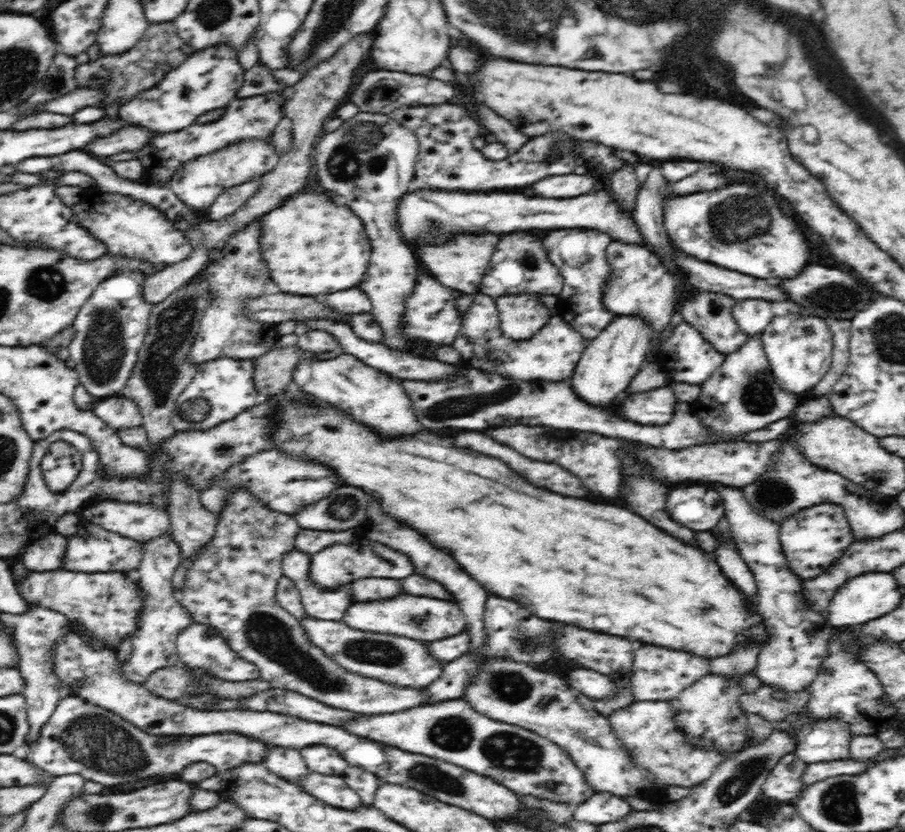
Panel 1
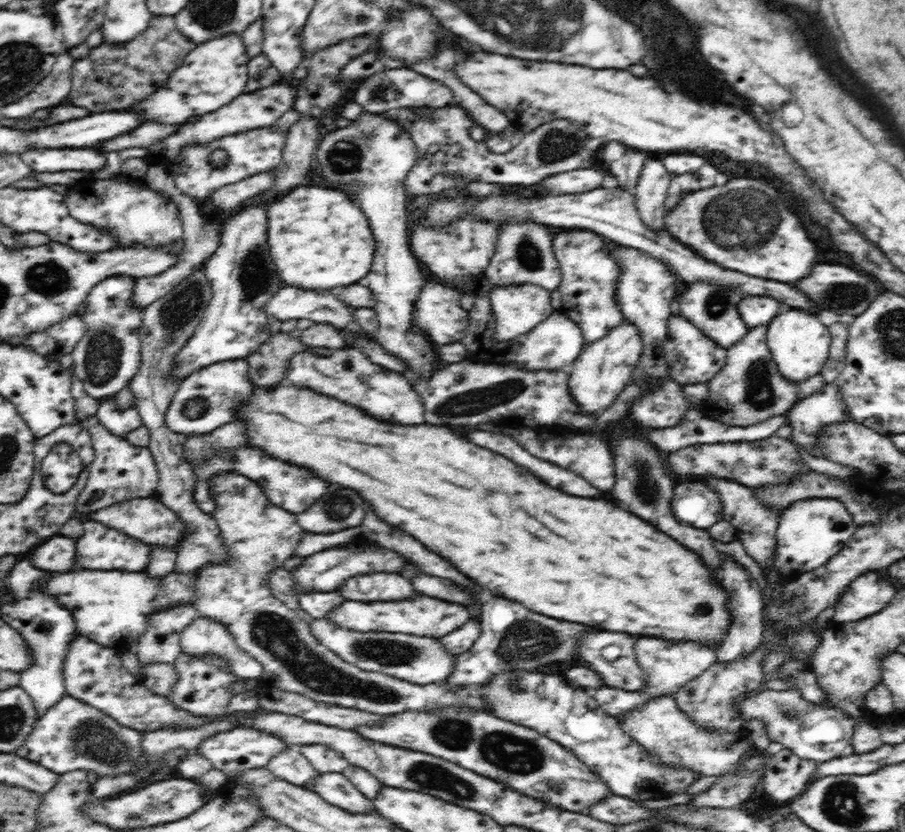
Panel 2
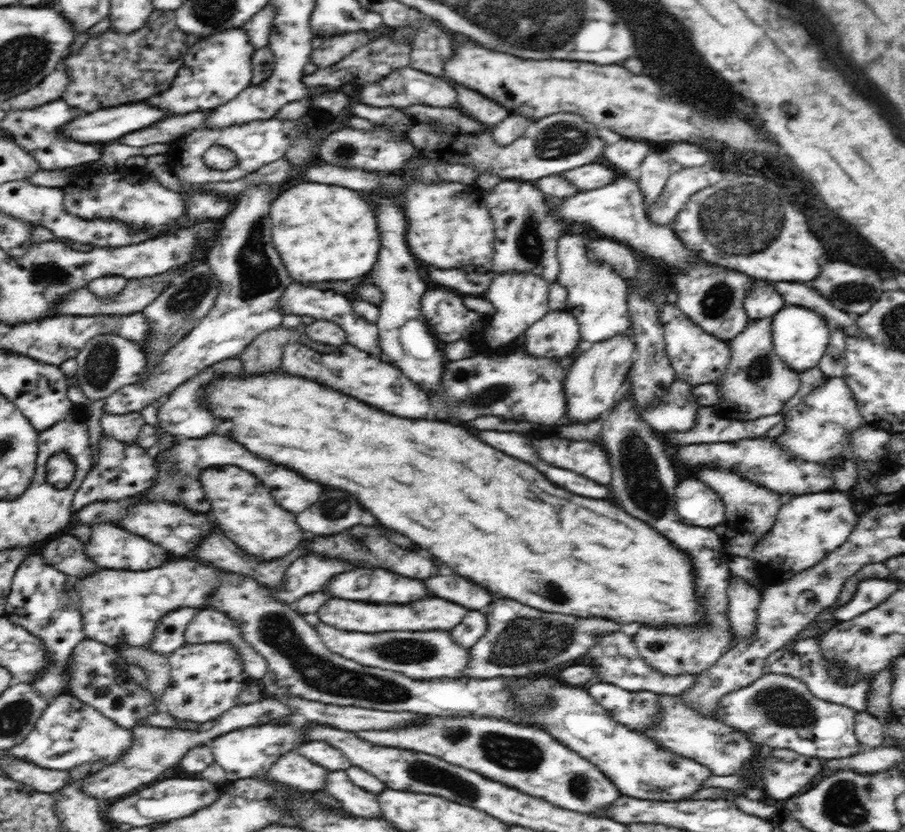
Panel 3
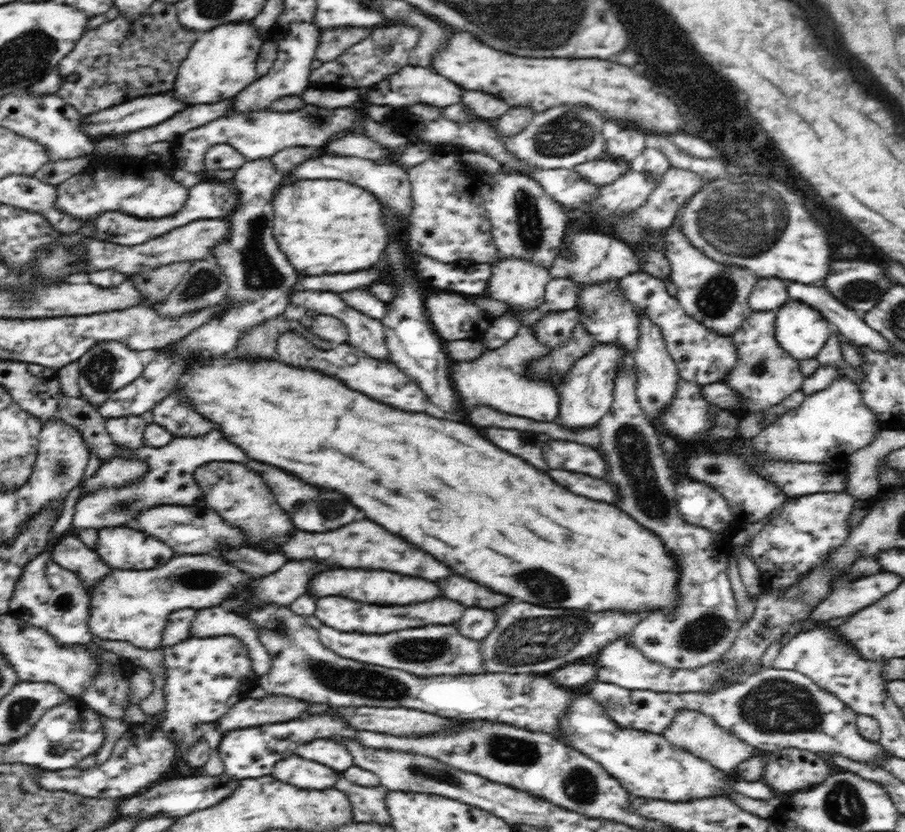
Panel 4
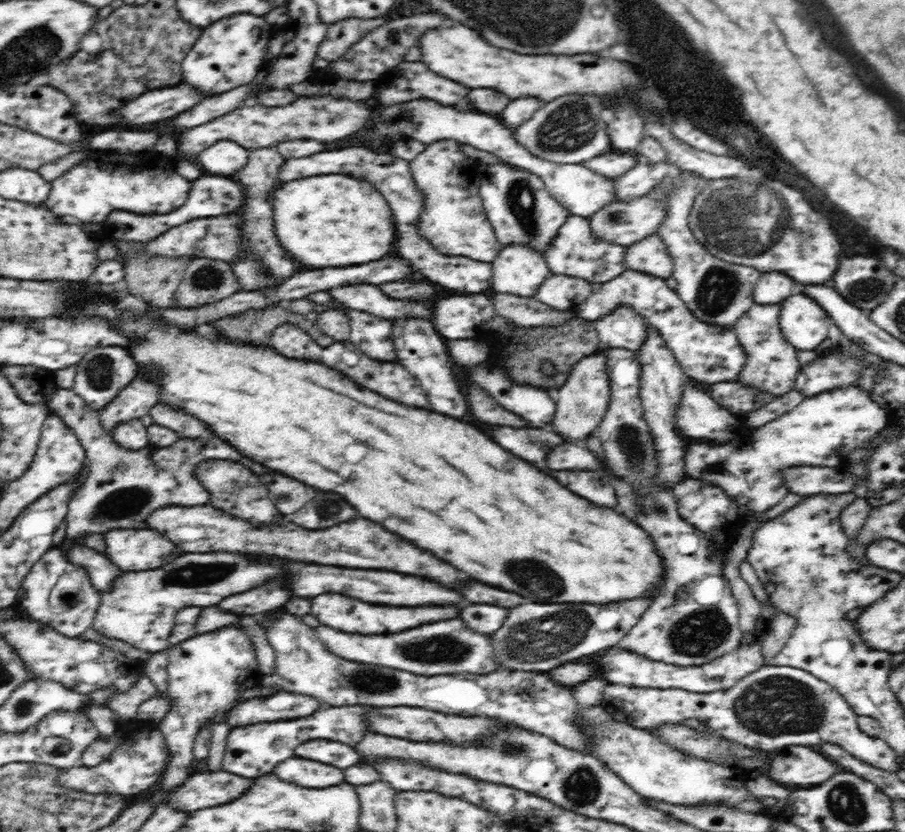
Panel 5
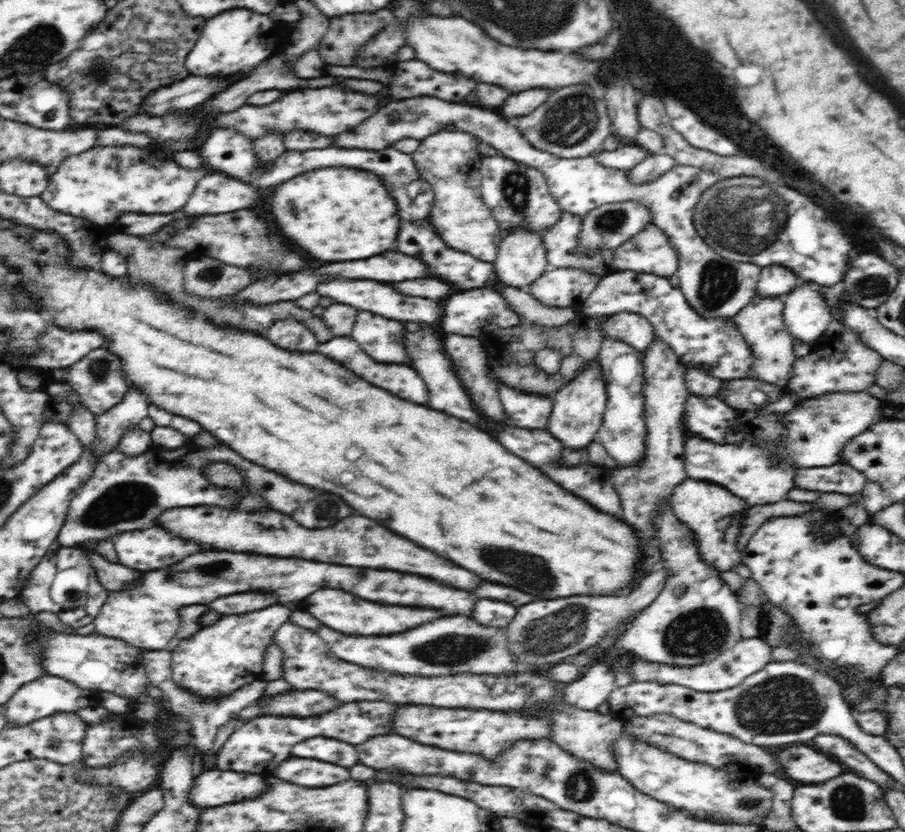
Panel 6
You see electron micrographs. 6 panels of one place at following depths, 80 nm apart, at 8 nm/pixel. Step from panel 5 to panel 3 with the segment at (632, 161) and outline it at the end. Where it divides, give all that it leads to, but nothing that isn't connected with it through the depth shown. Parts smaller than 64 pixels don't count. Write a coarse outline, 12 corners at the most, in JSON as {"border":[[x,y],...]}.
{"border":[[605,162],[561,172],[578,190],[602,188],[622,176]]}

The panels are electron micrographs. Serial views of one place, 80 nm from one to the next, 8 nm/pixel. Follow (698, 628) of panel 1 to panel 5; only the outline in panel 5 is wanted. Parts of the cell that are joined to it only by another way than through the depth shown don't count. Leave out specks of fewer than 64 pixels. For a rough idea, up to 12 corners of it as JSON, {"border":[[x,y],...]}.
{"border":[[82,300],[244,456],[538,604],[654,542],[324,364]]}

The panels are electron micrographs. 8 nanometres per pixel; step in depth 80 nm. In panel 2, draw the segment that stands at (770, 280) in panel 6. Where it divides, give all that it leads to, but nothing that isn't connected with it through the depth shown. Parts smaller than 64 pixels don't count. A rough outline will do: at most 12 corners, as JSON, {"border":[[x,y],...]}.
{"border":[[769,296],[742,298],[737,309],[750,329],[768,324],[781,302]]}

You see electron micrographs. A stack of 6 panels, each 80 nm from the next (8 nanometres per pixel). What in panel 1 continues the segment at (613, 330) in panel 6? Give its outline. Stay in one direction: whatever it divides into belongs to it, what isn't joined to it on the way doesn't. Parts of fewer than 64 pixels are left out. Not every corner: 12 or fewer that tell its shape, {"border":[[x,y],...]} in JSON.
{"border":[[608,233],[541,238],[563,278],[557,311],[586,340],[617,316],[603,305]]}

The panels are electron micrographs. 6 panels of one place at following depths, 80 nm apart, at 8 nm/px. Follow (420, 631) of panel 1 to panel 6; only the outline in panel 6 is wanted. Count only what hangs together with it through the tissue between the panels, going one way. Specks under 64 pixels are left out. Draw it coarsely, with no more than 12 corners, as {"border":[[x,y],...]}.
{"border":[[322,588],[306,610],[344,634],[388,636],[438,620],[432,608],[378,606]]}

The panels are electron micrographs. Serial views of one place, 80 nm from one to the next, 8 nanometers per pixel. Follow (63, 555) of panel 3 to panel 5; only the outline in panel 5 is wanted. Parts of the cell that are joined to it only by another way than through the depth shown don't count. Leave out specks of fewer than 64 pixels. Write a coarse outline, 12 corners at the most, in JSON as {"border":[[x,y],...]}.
{"border":[[65,541],[70,563],[85,568],[94,588],[107,591],[124,572],[104,555]]}

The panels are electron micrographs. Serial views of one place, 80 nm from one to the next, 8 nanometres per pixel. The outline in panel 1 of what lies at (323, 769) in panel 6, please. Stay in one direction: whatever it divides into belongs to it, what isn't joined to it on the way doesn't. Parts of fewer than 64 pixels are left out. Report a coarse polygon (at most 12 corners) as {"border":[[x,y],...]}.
{"border":[[272,748],[264,766],[286,780],[300,780],[308,766],[300,752]]}

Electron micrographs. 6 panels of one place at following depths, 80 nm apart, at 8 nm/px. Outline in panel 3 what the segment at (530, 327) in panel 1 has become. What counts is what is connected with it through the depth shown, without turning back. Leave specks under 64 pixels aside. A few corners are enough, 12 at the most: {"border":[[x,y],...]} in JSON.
{"border":[[496,272],[486,346],[501,350],[544,318],[549,282]]}

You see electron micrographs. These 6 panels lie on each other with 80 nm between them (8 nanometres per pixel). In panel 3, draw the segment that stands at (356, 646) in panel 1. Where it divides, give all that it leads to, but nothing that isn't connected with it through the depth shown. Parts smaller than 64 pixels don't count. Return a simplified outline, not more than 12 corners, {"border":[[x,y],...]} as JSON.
{"border":[[450,631],[344,632],[322,642],[412,680],[460,678],[469,650]]}

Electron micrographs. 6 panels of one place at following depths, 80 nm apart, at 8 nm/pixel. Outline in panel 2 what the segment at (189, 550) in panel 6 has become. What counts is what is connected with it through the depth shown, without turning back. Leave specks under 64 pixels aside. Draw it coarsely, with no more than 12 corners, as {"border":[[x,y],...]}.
{"border":[[98,522],[76,540],[75,570],[144,571],[150,546]]}

